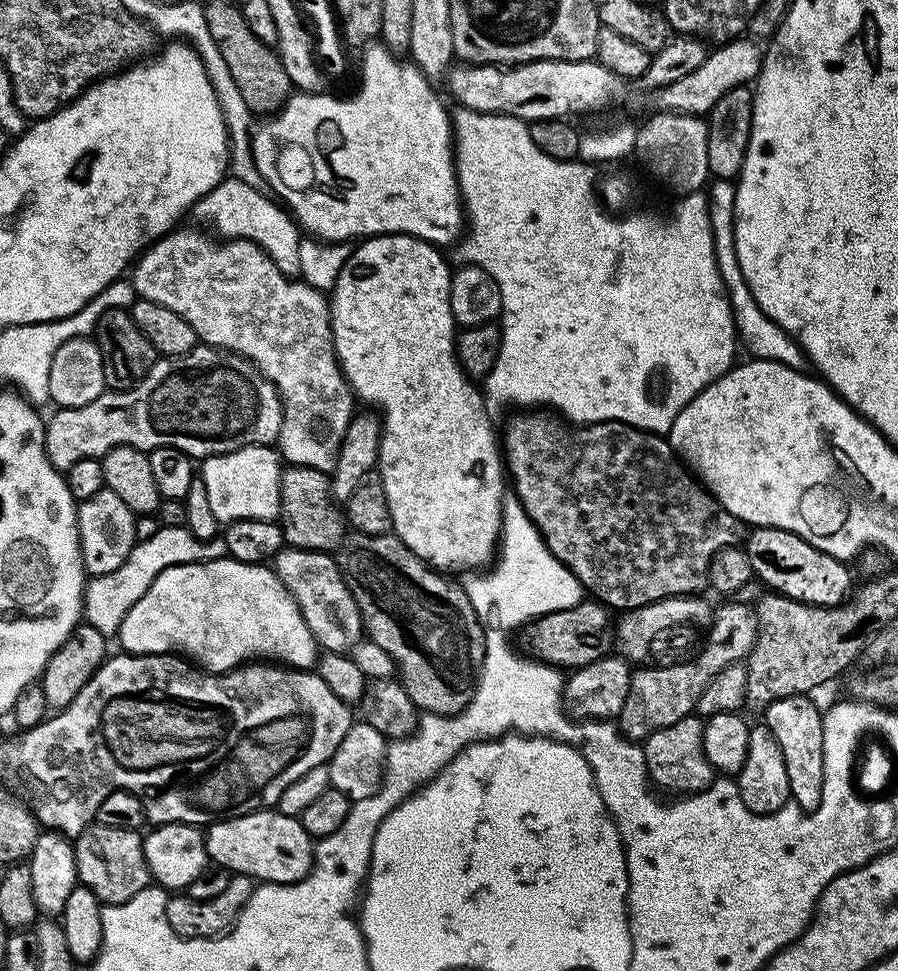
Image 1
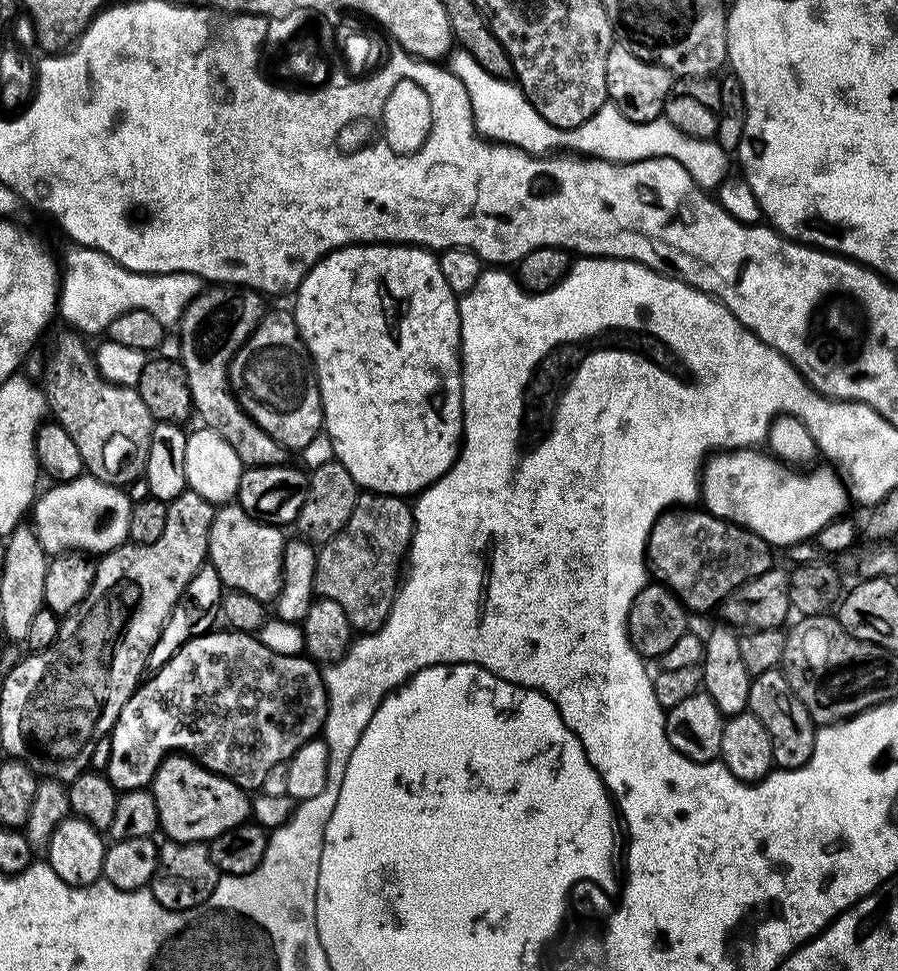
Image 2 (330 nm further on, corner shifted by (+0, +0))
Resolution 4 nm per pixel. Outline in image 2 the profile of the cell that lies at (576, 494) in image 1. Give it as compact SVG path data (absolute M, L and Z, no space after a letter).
M669 510L654 522L648 539L648 571L675 592L689 613L719 609L741 584L774 567L773 545L749 528L719 520L707 510Z

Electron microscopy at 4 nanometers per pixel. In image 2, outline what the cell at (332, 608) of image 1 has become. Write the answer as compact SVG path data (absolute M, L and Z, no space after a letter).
M229 502L217 511L212 520L212 528L208 531L208 560L220 575L225 589L234 592L245 592L265 602L275 601L280 593L280 575L284 561L285 533L274 524L261 524L250 514L240 509L239 503Z

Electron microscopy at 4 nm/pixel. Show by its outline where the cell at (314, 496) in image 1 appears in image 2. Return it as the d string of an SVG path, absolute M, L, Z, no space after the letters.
M216 286L213 289L213 292L202 291L189 302L178 325L178 359L186 370L195 415L200 415L199 423L203 427L230 442L230 448L234 450L234 454L238 454L241 464L257 468L289 463L289 449L270 438L270 434L266 434L266 430L262 430L258 422L244 413L240 401L230 391L228 379L232 357L248 341L250 334L266 315L265 297L255 288Z

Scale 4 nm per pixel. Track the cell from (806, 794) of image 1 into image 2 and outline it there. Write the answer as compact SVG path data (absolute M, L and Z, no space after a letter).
M779 667L752 677L747 711L752 712L754 718L762 722L762 726L766 726L766 734L770 734L772 762L777 769L801 768L806 766L806 762L810 762L814 754L818 725L806 710L806 706L802 706L794 690L790 690L790 682L786 682Z

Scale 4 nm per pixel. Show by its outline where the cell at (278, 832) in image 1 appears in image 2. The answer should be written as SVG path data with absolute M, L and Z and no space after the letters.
M183 754L170 755L160 763L150 790L158 802L160 828L165 837L183 844L211 842L218 834L245 823L250 816L250 796L245 789Z

